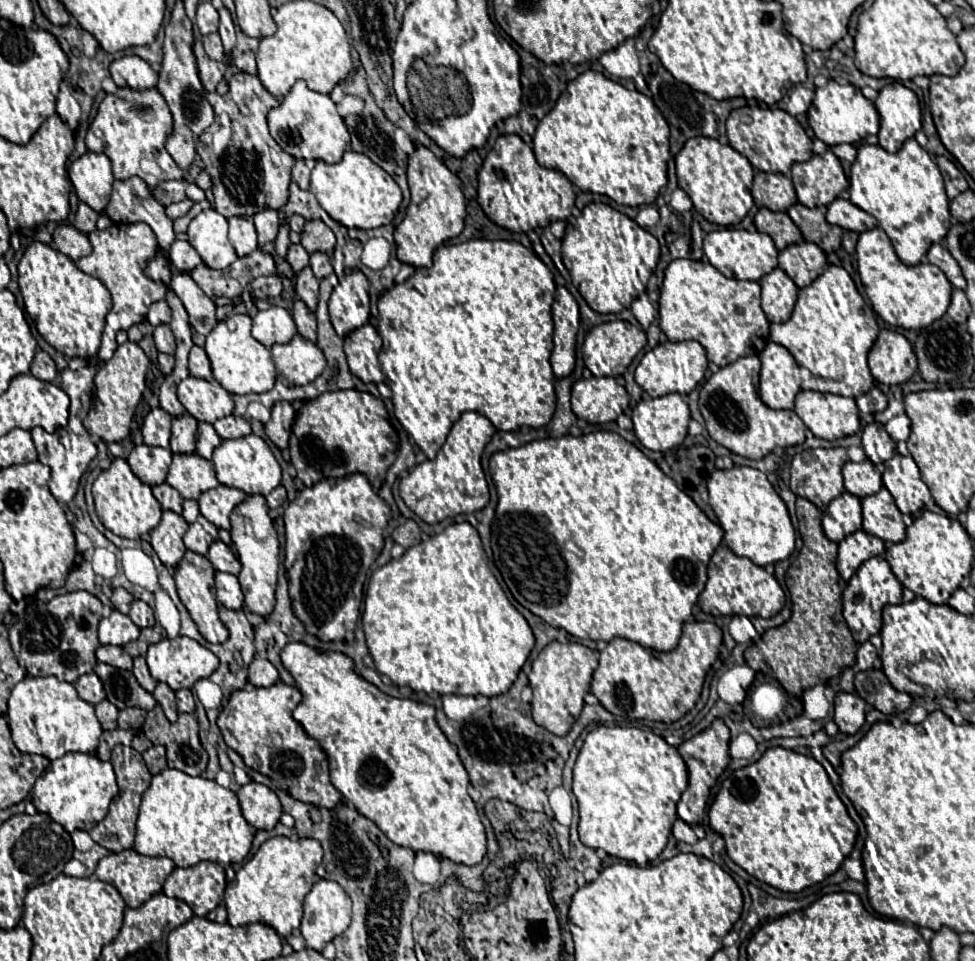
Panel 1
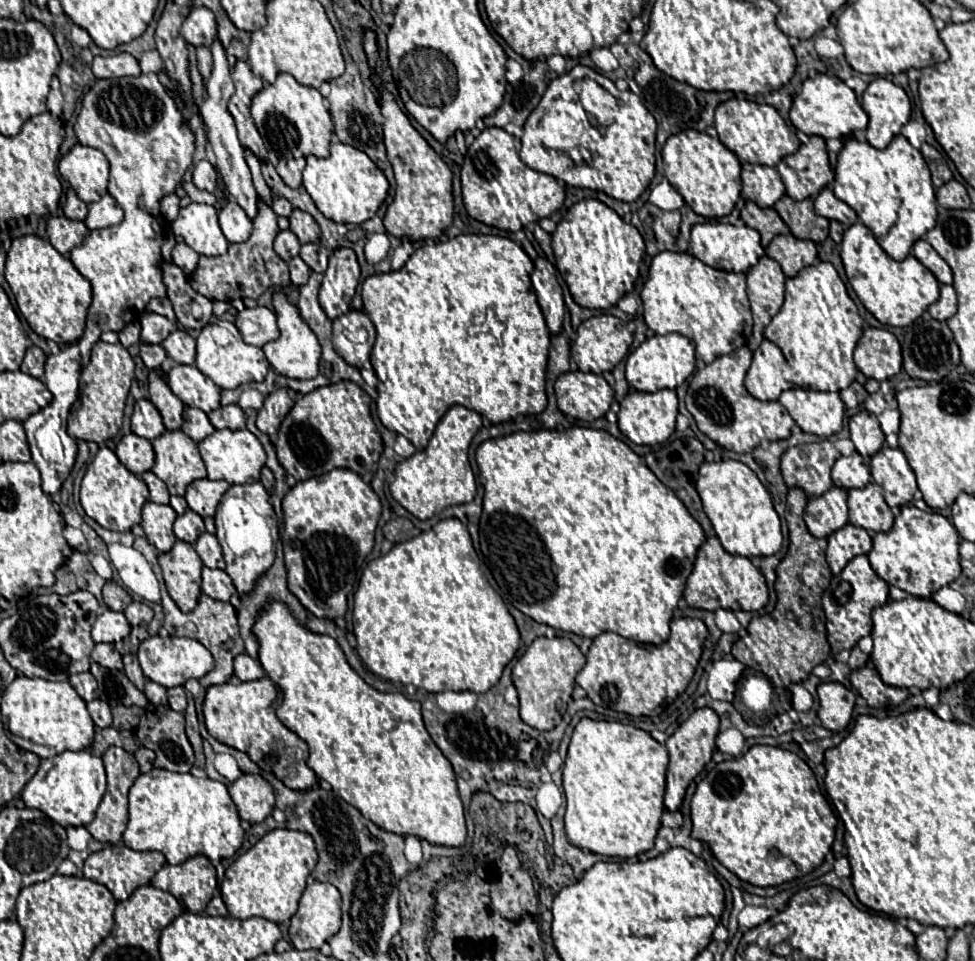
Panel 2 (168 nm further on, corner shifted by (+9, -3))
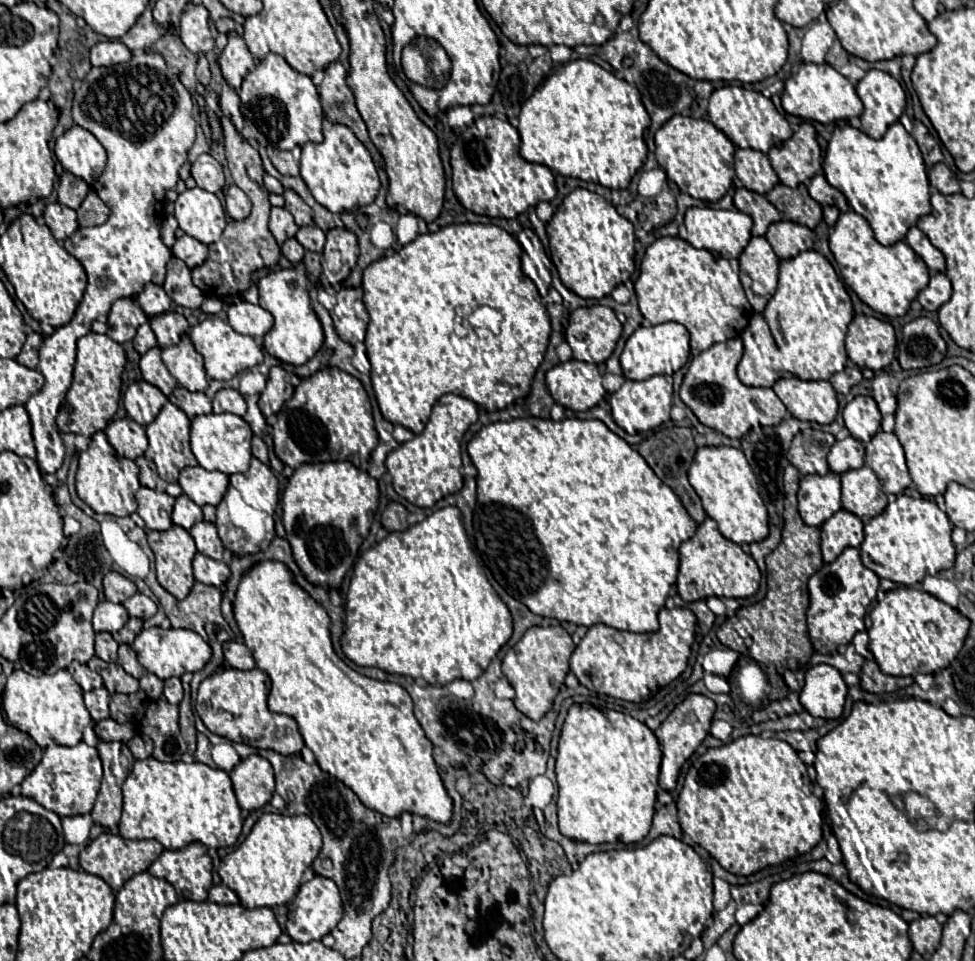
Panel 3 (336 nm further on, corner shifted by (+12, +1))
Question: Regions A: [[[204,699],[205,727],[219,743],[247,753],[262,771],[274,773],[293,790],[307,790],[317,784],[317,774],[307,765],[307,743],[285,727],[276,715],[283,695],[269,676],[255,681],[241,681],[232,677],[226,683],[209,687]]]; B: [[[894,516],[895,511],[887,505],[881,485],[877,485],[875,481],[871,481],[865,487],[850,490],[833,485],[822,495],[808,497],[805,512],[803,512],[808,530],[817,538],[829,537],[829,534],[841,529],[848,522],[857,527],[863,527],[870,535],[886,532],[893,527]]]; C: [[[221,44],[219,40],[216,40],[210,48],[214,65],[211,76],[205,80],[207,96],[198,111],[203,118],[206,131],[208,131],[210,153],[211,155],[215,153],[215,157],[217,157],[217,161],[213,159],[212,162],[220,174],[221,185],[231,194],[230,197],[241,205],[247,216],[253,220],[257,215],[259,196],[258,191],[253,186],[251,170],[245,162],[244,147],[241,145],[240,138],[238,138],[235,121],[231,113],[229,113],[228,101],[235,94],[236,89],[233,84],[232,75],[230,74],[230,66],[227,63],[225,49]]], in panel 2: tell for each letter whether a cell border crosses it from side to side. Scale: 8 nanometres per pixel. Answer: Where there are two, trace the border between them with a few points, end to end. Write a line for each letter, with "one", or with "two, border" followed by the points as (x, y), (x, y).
A: one
B: two, border (848, 490), (847, 506), (848, 521)
C: one

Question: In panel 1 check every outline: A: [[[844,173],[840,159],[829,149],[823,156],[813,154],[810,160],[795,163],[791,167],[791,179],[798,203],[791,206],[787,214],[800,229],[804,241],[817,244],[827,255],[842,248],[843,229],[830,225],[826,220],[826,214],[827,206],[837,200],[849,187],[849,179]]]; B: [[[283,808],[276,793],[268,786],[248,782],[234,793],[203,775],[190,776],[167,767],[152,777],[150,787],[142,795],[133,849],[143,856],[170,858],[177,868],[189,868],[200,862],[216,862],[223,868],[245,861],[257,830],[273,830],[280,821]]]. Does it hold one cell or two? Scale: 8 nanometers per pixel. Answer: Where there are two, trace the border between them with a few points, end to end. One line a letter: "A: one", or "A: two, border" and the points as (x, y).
A: two, border (798, 203), (808, 207), (818, 205), (826, 207)
B: two, border (235, 793), (241, 815), (255, 830)

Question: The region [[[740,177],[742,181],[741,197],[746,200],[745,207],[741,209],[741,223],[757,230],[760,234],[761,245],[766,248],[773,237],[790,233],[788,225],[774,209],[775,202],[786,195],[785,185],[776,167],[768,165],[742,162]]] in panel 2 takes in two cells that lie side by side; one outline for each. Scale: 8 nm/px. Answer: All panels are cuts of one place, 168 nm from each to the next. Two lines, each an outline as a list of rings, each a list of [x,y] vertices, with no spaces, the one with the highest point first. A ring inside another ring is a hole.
[[[742,162],[741,197],[758,207],[774,207],[786,195],[785,185],[776,167]]]
[[[746,200],[740,217],[741,223],[757,230],[764,248],[769,245],[773,237],[790,233],[788,225],[781,219],[774,207],[761,208],[753,201]]]

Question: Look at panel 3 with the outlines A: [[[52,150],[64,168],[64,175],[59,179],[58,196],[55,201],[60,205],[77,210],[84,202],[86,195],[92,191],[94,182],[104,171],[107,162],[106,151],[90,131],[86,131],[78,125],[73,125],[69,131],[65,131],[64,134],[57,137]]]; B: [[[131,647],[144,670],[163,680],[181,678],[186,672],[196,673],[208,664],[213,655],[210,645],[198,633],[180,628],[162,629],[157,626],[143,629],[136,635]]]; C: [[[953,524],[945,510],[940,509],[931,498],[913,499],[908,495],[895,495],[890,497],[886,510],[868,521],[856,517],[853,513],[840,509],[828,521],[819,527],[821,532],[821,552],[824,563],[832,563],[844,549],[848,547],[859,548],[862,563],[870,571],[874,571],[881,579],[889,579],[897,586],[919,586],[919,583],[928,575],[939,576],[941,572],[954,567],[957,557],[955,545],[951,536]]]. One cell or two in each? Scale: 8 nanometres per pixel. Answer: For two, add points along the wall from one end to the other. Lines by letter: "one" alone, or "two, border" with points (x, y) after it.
A: two, border (64, 172), (71, 172), (91, 186)
B: one
C: two, border (864, 522), (863, 539), (859, 547)

